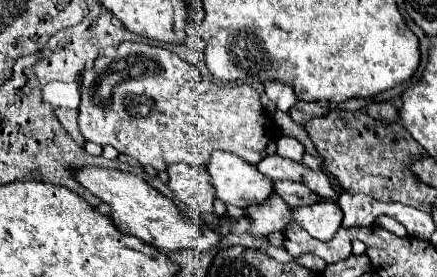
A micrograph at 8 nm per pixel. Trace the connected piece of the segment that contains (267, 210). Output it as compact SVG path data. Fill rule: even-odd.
M270 195L264 203L244 207L250 221L250 235L258 239L268 239L270 233L282 231L290 223L290 207L278 197Z

